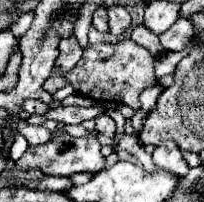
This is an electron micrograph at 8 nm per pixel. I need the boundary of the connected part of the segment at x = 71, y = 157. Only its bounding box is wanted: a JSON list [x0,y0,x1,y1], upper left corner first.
[16,135,104,177]

